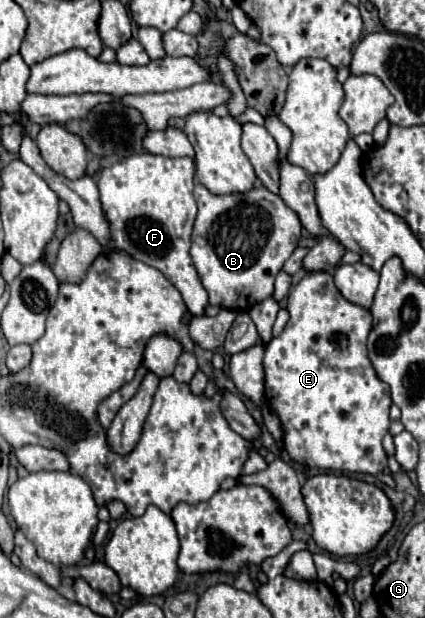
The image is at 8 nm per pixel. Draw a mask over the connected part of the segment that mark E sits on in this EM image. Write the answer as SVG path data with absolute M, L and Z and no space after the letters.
M324 271L308 273L296 285L294 291L290 291L288 295L286 309L290 313L290 321L282 335L274 337L266 345L262 361L266 373L266 401L282 421L284 449L288 451L292 461L308 463L318 469L380 475L386 467L382 437L388 433L388 409L392 401L388 385L378 379L366 353L366 339L372 327L372 315L366 309L346 301L336 289L332 275Z

